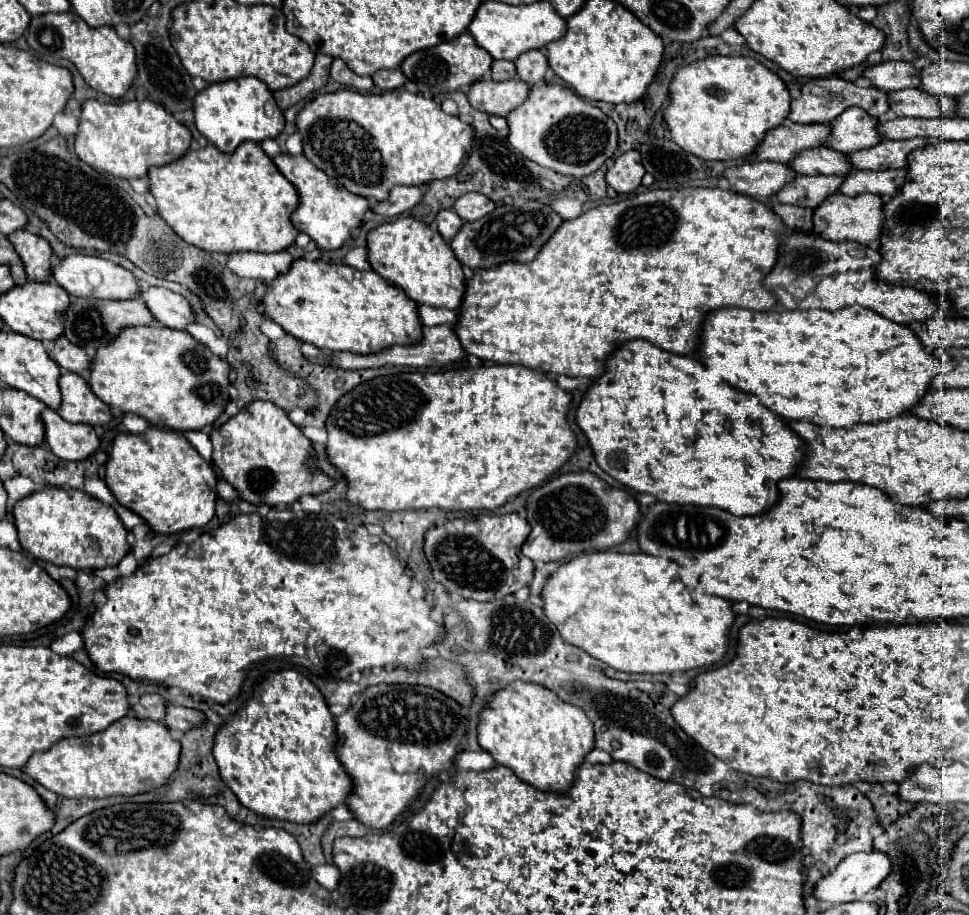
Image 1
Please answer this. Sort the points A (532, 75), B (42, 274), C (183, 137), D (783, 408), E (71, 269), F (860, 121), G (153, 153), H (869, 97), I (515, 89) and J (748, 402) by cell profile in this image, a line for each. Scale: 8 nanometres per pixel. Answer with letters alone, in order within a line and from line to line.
A
B
C G
D
E
F
H
I
J

